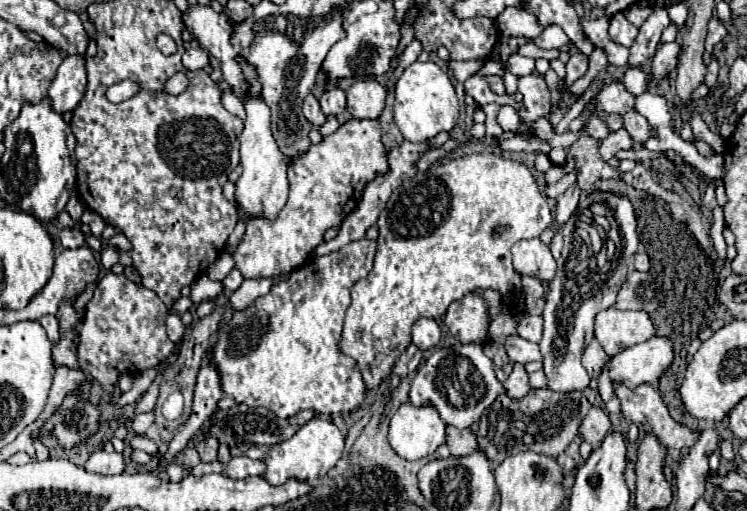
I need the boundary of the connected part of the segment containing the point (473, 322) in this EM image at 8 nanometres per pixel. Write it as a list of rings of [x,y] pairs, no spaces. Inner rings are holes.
[[[469,293],[449,305],[445,313],[445,327],[459,343],[481,343],[489,341],[489,307],[479,293]]]

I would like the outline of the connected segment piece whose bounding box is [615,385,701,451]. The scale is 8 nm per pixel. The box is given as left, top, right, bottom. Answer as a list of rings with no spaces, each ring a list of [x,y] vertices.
[[[621,385],[621,387],[615,389],[615,395],[621,399],[621,413],[623,413],[623,417],[625,417],[629,423],[635,423],[635,425],[643,427],[647,433],[655,435],[665,447],[679,449],[679,451],[681,451],[681,449],[691,449],[691,447],[697,443],[701,431],[677,423],[677,421],[669,415],[667,405],[663,403],[663,399],[661,399],[661,395],[657,393],[657,389],[653,389],[651,385],[639,385],[639,387],[635,387],[635,389],[627,389],[625,385]]]

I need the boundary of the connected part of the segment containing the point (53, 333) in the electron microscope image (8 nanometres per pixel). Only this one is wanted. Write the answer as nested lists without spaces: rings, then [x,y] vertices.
[[[45,315],[39,319],[39,323],[45,327],[47,335],[51,341],[57,341],[61,337],[61,331],[59,331],[59,323],[57,323],[57,317],[55,315]]]

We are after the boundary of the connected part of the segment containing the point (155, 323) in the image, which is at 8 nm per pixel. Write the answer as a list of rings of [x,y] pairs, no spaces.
[[[107,273],[95,287],[91,301],[85,307],[85,319],[81,319],[81,327],[77,327],[77,359],[79,359],[79,369],[83,369],[93,381],[97,381],[103,391],[113,393],[119,377],[121,375],[137,375],[149,367],[159,365],[165,361],[175,343],[167,337],[165,333],[165,319],[169,315],[167,305],[157,297],[155,291],[137,285],[129,281],[125,275],[115,275]]]

